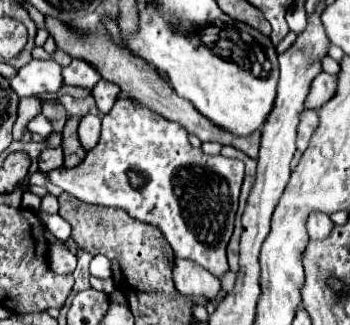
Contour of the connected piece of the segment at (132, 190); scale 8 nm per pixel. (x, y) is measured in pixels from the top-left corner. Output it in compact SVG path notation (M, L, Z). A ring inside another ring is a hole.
M120 97L112 111L102 117L100 143L90 149L84 161L74 167L62 167L48 173L50 181L84 203L98 203L106 207L120 207L130 217L154 225L172 245L176 257L190 259L206 267L218 279L228 271L226 247L234 231L234 217L238 211L238 193L244 177L244 163L226 159L222 155L206 155L188 141L188 131L168 119L162 119L150 109L142 109L128 97Z

